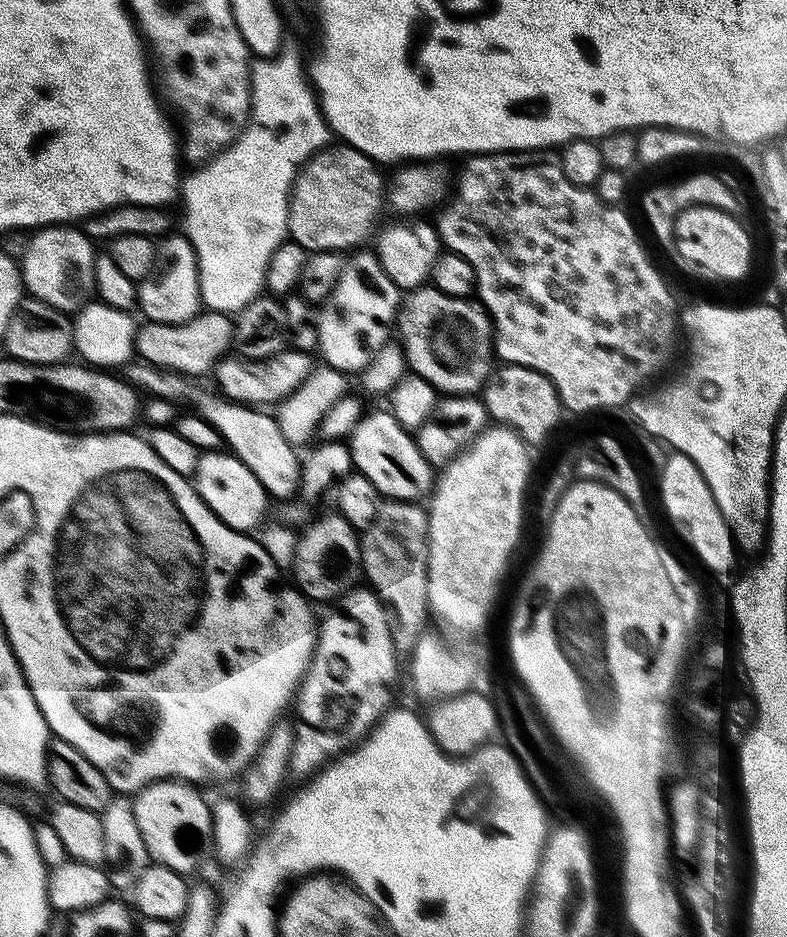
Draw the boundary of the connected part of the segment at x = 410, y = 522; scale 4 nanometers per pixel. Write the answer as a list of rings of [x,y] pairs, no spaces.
[[[385,499],[381,503],[378,514],[374,514],[374,518],[368,523],[368,527],[363,529],[362,535],[360,536],[360,567],[367,587],[371,588],[375,592],[376,597],[384,603],[384,613],[388,616],[390,634],[392,635],[392,641],[394,642],[397,653],[411,654],[418,642],[418,638],[426,630],[427,624],[424,623],[430,620],[430,609],[428,607],[428,514],[425,505],[415,500]]]

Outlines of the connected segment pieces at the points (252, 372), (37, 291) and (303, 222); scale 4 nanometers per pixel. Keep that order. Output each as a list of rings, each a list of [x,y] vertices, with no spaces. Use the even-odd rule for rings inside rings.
[[[291,346],[285,348],[283,352],[261,360],[247,360],[235,354],[228,354],[216,363],[214,377],[216,376],[217,386],[215,387],[225,400],[249,406],[268,406],[264,404],[276,406],[311,374],[314,367],[312,358],[309,353],[299,352],[297,348]]]
[[[44,226],[24,248],[24,261],[18,267],[27,295],[54,306],[59,312],[75,314],[93,299],[96,287],[98,257],[94,241],[79,227],[52,228]]]
[[[339,146],[325,147],[301,167],[290,193],[288,202],[288,236],[296,239],[302,247],[314,252],[340,252],[355,249],[377,227],[376,215],[386,204],[386,180],[380,177],[381,169],[375,160],[362,154],[357,148]]]

